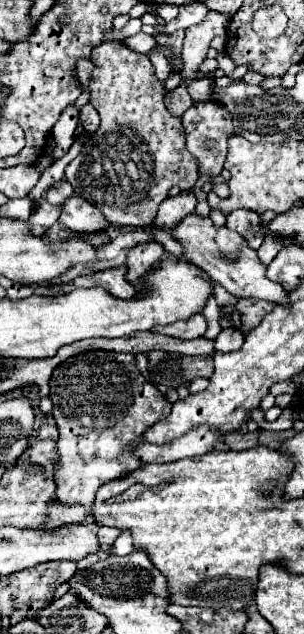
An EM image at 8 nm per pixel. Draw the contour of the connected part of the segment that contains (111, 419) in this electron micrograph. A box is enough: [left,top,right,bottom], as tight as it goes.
[51,351,229,523]

